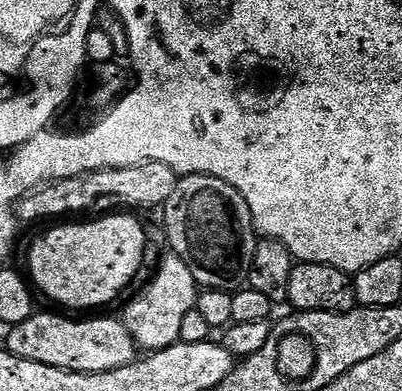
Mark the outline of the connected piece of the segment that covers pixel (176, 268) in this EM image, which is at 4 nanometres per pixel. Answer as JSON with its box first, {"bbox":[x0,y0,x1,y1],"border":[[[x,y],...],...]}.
{"bbox":[123,255,199,351],"border":[[[176,255],[168,256],[162,259],[153,282],[126,307],[123,314],[129,334],[145,351],[166,349],[168,345],[176,345],[179,340],[179,327],[187,311],[195,308],[197,303],[199,286],[191,275],[187,263],[183,263],[183,259]]]}

